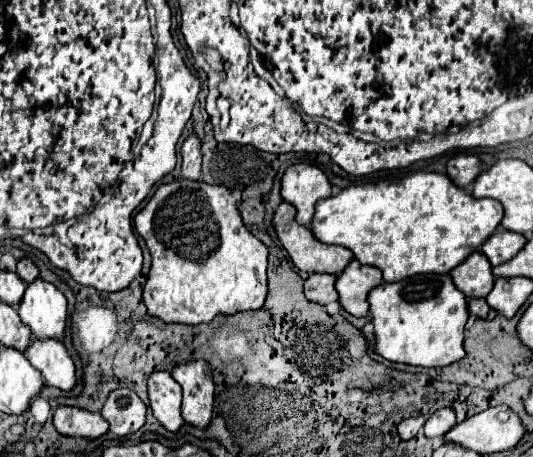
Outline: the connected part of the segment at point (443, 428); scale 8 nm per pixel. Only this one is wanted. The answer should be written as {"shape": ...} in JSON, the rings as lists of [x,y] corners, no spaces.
{"shape":[[[439,409],[439,411],[435,411],[429,419],[427,419],[427,423],[425,423],[425,435],[429,437],[429,439],[435,439],[435,437],[441,437],[441,435],[445,435],[451,427],[455,425],[455,411],[453,409]]]}

